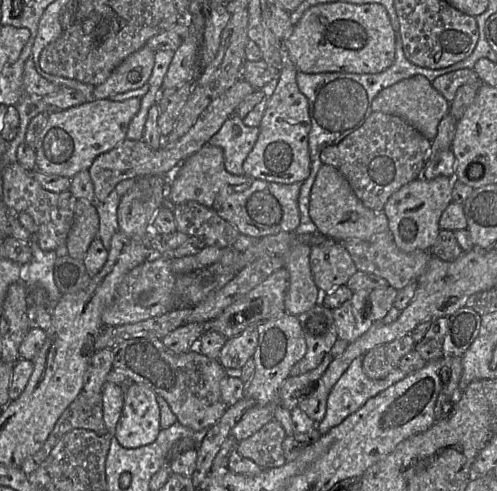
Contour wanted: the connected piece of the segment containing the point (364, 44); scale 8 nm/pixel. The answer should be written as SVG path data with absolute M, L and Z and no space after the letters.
M377 3L318 4L307 9L282 41L285 56L299 72L380 73L395 60L396 36L386 9Z

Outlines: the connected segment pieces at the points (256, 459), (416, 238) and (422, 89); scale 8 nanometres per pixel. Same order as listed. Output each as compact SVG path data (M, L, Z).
M271 420L250 437L239 441L236 451L262 469L280 467L286 463L282 446L286 436L281 424Z
M439 176L432 180L419 177L392 194L384 206L389 232L404 252L430 251L440 232L439 221L452 200L453 177Z
M423 75L411 76L382 89L372 101L371 107L374 112L382 112L401 117L430 141L437 135L440 121L450 111L450 103Z

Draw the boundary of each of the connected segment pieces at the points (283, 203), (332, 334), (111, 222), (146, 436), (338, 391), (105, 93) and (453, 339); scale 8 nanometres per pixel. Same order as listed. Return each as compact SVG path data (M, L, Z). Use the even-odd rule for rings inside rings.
M209 143L205 144L195 154L185 159L171 175L153 175L153 176L168 176L169 177L166 197L168 197L174 204L177 205L177 204L184 203L186 201L196 201L214 210L220 217L222 217L223 219L231 223L233 226L235 226L236 229L240 232L240 234L245 234L248 236L252 236L254 238L260 238L263 236L274 235L280 232L294 232L300 224L298 196L300 192L301 183L297 182L297 183L291 183L291 184L277 184L275 182L268 182L265 180L256 179L256 178L247 176L245 174L233 175L225 169L223 150L220 147L211 145Z
M319 302L311 310L298 315L307 351L292 367L290 376L299 376L315 369L336 343L338 334L333 310Z
M134 178L119 182L103 202L95 205L99 216L98 238L107 250L110 248L112 236L119 231L117 220L119 202L134 184Z
M131 383L124 395L121 417L113 436L125 448L138 448L153 443L160 430L160 407L150 388Z
M363 356L354 359L331 390L327 399L325 416L316 426L321 435L342 423L370 398L407 376L405 372L397 368L386 378L373 380L364 373L362 362Z
M146 46L124 59L101 84L94 87L93 99L106 99L142 87L148 82L154 66L155 51Z
M469 307L449 316L449 330L442 340L444 357L462 357L478 336L481 315Z

